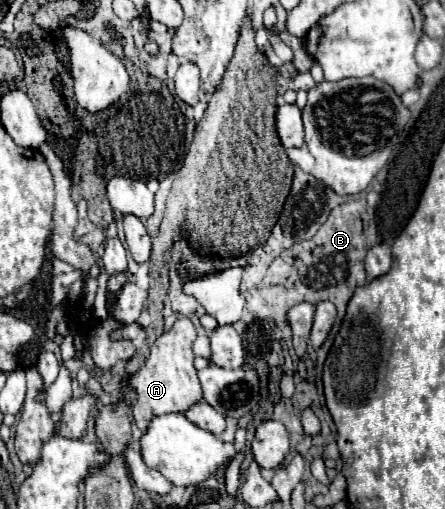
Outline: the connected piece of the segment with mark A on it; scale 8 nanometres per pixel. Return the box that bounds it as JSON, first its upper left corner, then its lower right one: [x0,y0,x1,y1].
[128,318,204,432]

